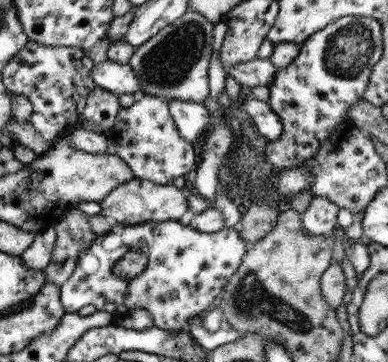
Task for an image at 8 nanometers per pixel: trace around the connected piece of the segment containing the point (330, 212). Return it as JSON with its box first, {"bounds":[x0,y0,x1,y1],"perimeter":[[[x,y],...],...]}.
{"bounds":[300,197,339,237],"perimeter":[[[314,197],[307,209],[300,214],[300,219],[309,233],[312,235],[330,235],[334,237],[339,206],[331,203],[325,197]]]}

